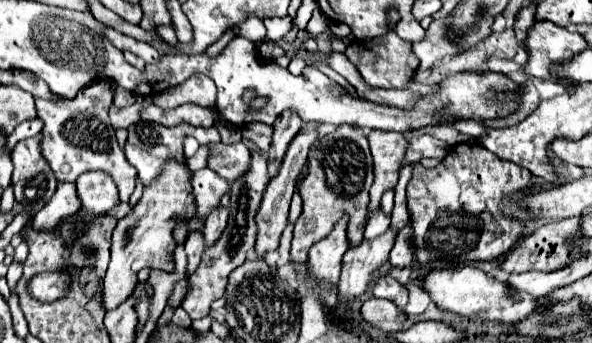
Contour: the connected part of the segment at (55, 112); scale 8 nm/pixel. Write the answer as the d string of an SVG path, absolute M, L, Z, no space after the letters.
M96 81L90 87L82 89L72 101L48 101L34 99L36 115L44 121L44 141L42 153L56 173L58 181L76 181L84 171L104 169L110 173L120 189L120 201L128 201L134 191L136 169L126 161L124 151L120 149L114 127L108 121L108 107L112 105L114 89L108 81Z

